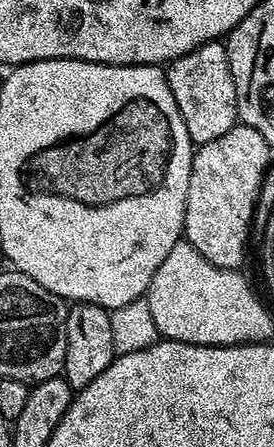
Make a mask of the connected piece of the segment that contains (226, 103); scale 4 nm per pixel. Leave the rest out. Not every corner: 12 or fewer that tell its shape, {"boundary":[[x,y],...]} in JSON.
{"boundary":[[226,43],[172,60],[165,71],[192,145],[239,120]]}

